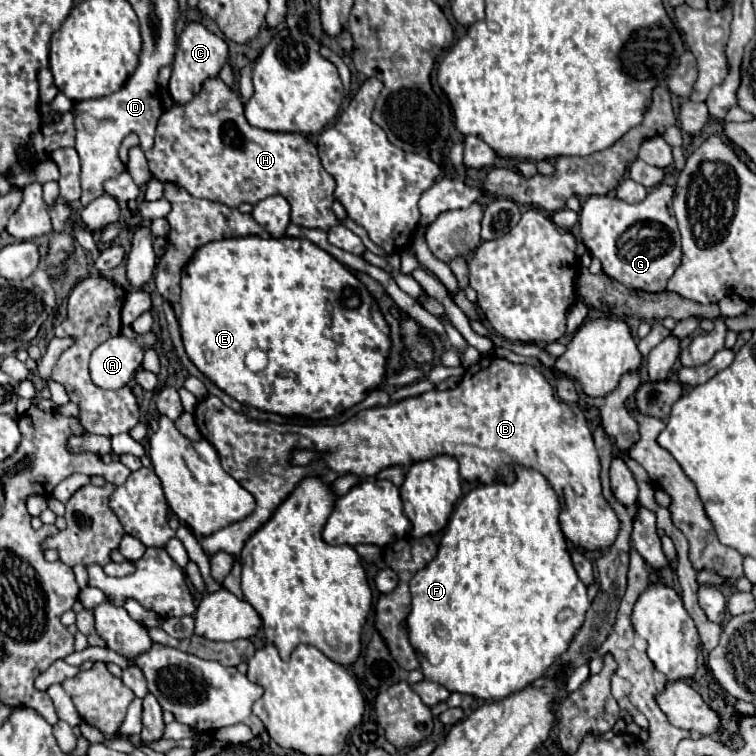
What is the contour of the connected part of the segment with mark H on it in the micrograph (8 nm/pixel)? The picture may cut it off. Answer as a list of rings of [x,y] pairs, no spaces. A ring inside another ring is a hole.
[[[219,77],[207,79],[201,91],[187,105],[173,105],[159,117],[155,145],[145,153],[145,157],[149,171],[157,181],[175,183],[193,197],[217,201],[227,207],[239,207],[241,203],[255,205],[269,195],[283,195],[291,205],[291,223],[321,231],[329,231],[339,223],[331,209],[335,201],[335,179],[323,169],[317,147],[301,133],[273,133],[251,127],[243,115],[239,95],[231,91]]]

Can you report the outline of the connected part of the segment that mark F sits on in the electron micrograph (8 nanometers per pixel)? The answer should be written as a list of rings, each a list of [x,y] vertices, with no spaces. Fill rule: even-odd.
[[[513,465],[513,471],[515,471],[515,481],[511,485],[503,483],[503,481],[497,481],[491,485],[481,485],[481,487],[475,487],[471,493],[467,493],[457,503],[457,507],[445,527],[445,535],[441,539],[437,557],[425,569],[415,573],[415,577],[411,579],[411,593],[415,593],[415,595],[411,601],[411,613],[407,617],[409,641],[417,651],[425,679],[435,681],[449,691],[467,693],[467,695],[473,695],[473,697],[479,697],[485,701],[505,699],[507,695],[517,693],[517,691],[525,689],[527,685],[531,685],[535,679],[543,677],[549,671],[549,667],[567,651],[571,639],[581,629],[581,625],[585,621],[585,613],[591,605],[587,599],[587,587],[581,583],[581,579],[575,573],[575,567],[571,563],[571,553],[567,549],[567,541],[565,541],[561,525],[559,525],[561,501],[559,501],[557,493],[553,491],[551,483],[539,471],[517,467],[517,465]]]

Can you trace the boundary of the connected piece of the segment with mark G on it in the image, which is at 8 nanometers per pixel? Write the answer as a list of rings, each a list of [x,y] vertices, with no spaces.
[[[657,185],[641,203],[629,205],[613,195],[589,197],[579,213],[579,239],[597,257],[603,271],[625,287],[661,293],[681,263],[681,237],[675,217],[669,213],[673,187]]]

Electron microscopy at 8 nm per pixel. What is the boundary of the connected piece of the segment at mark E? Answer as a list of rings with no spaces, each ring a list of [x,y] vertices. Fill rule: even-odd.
[[[247,235],[247,237],[233,237],[233,239],[223,239],[223,241],[213,241],[213,243],[203,245],[203,249],[195,251],[193,259],[187,263],[187,267],[183,271],[183,279],[181,279],[181,307],[183,307],[183,313],[181,313],[179,325],[181,325],[181,337],[183,337],[183,345],[185,345],[187,355],[191,357],[195,367],[205,377],[209,377],[221,391],[225,391],[227,395],[231,395],[239,403],[257,407],[261,411],[279,413],[279,415],[285,415],[285,417],[289,417],[289,415],[303,415],[303,417],[309,417],[309,419],[331,419],[331,417],[339,415],[341,411],[361,403],[369,395],[369,391],[379,387],[379,383],[383,381],[385,367],[387,367],[387,355],[391,351],[391,339],[389,339],[389,325],[387,325],[379,305],[375,309],[375,299],[369,295],[367,287],[347,267],[343,267],[333,255],[329,255],[323,249],[319,249],[315,243],[311,243],[307,239],[291,239],[291,237],[261,239],[257,235]],[[353,293],[359,295],[361,305],[355,307],[355,309],[349,309],[347,307],[347,299]],[[257,347],[263,349],[267,353],[267,357],[269,357],[269,365],[267,365],[267,369],[263,373],[251,373],[245,367],[245,363],[243,363],[245,353],[251,351],[251,349],[257,349]],[[283,371],[295,373],[295,379],[293,377],[277,377]]]

